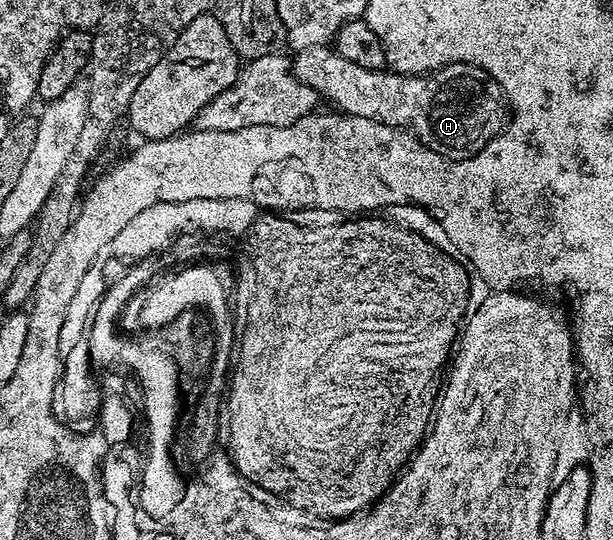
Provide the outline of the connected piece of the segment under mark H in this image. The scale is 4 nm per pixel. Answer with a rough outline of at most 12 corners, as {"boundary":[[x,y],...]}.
{"boundary":[[323,44],[292,73],[333,109],[410,130],[451,160],[506,123],[473,64],[366,70]]}

